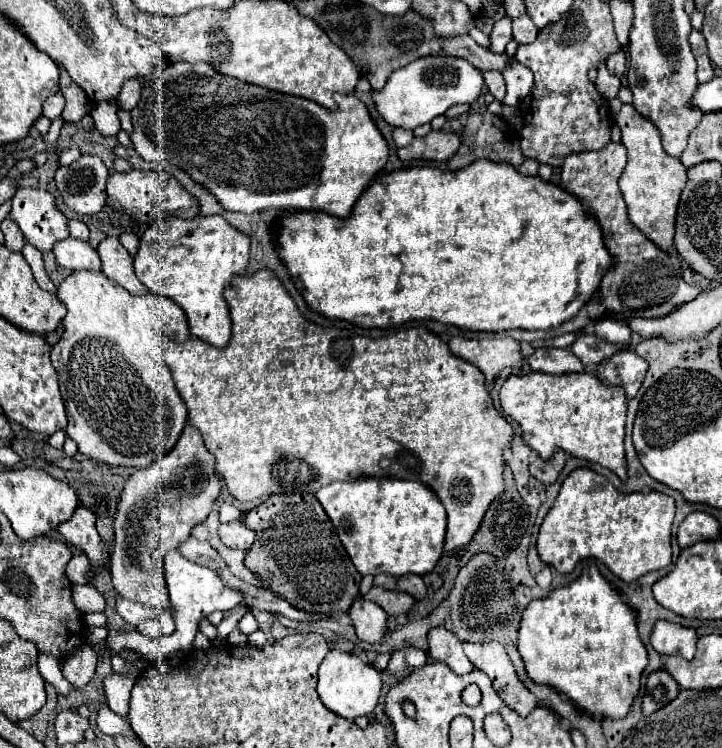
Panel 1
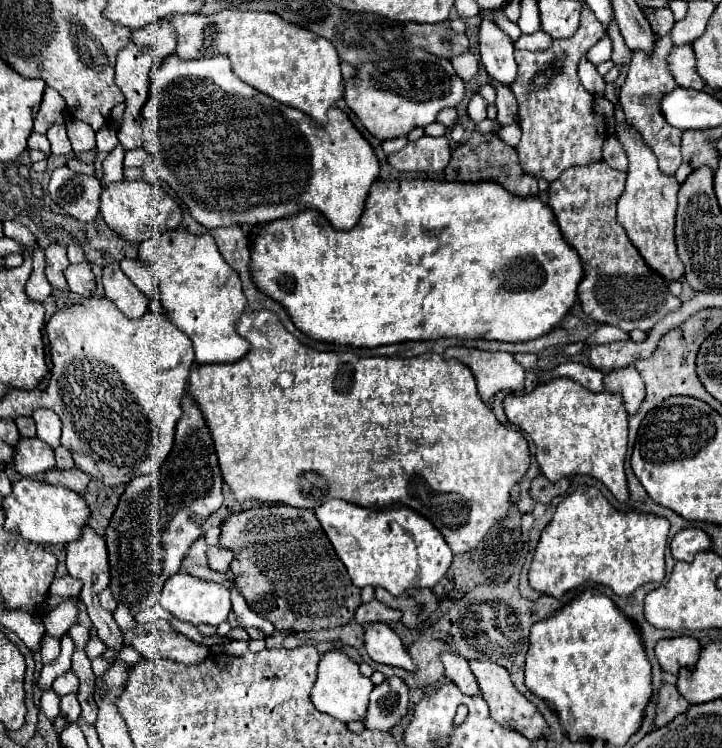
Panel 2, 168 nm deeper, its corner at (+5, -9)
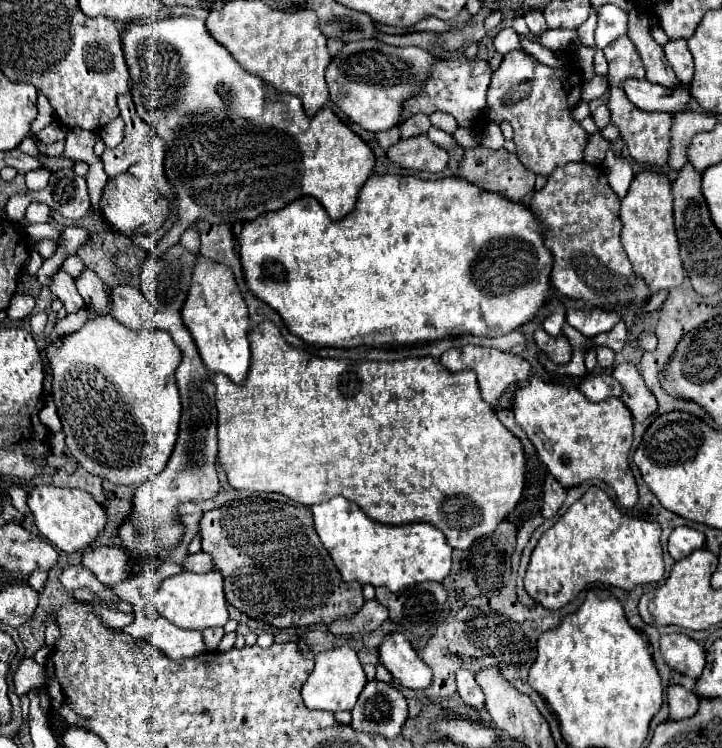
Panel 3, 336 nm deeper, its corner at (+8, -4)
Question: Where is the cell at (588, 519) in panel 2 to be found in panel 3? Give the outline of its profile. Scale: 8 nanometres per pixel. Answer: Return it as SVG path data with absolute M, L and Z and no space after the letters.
M594 485L540 537L532 551L524 587L546 609L560 609L586 585L596 581L626 591L636 585L660 581L664 577L660 533L662 527L656 521L620 513L614 501Z

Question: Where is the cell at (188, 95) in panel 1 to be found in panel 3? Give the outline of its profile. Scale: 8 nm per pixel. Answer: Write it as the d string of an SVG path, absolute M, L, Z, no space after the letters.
M176 17L158 19L150 25L130 25L124 35L124 53L138 115L166 145L164 169L178 197L178 219L184 227L176 227L174 223L160 241L166 247L178 243L180 233L198 219L208 223L250 221L260 213L282 209L302 195L316 197L334 221L346 217L356 207L358 193L374 169L372 149L342 123L330 107L320 109L310 119L304 115L298 97L280 93L260 77L246 73L234 57L208 35L204 21Z

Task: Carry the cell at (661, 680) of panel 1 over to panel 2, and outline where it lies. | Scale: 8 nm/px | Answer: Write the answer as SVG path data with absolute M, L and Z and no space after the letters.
M663 684L659 690L659 702L657 702L657 716L655 716L655 726L665 726L669 724L675 714L683 714L689 710L689 702L679 694L677 686L673 684Z

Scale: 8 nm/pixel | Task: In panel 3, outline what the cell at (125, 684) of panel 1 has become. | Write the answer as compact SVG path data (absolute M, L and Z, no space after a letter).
M90 545L82 551L82 565L90 569L96 577L101 577L101 582L115 585L128 578L130 575L130 559L124 549L110 547L110 545Z

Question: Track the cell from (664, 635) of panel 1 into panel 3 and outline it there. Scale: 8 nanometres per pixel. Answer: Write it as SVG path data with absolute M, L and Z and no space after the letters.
M670 633L660 639L660 653L664 661L678 673L684 673L692 679L698 679L704 665L706 665L706 653L704 647L690 639L684 633Z

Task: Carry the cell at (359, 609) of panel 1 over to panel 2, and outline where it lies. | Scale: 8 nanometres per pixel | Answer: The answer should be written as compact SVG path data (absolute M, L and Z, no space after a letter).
M369 624L365 626L365 648L367 654L387 666L397 666L407 672L415 672L415 662L407 654L407 648L403 646L401 638L387 626L387 624Z

